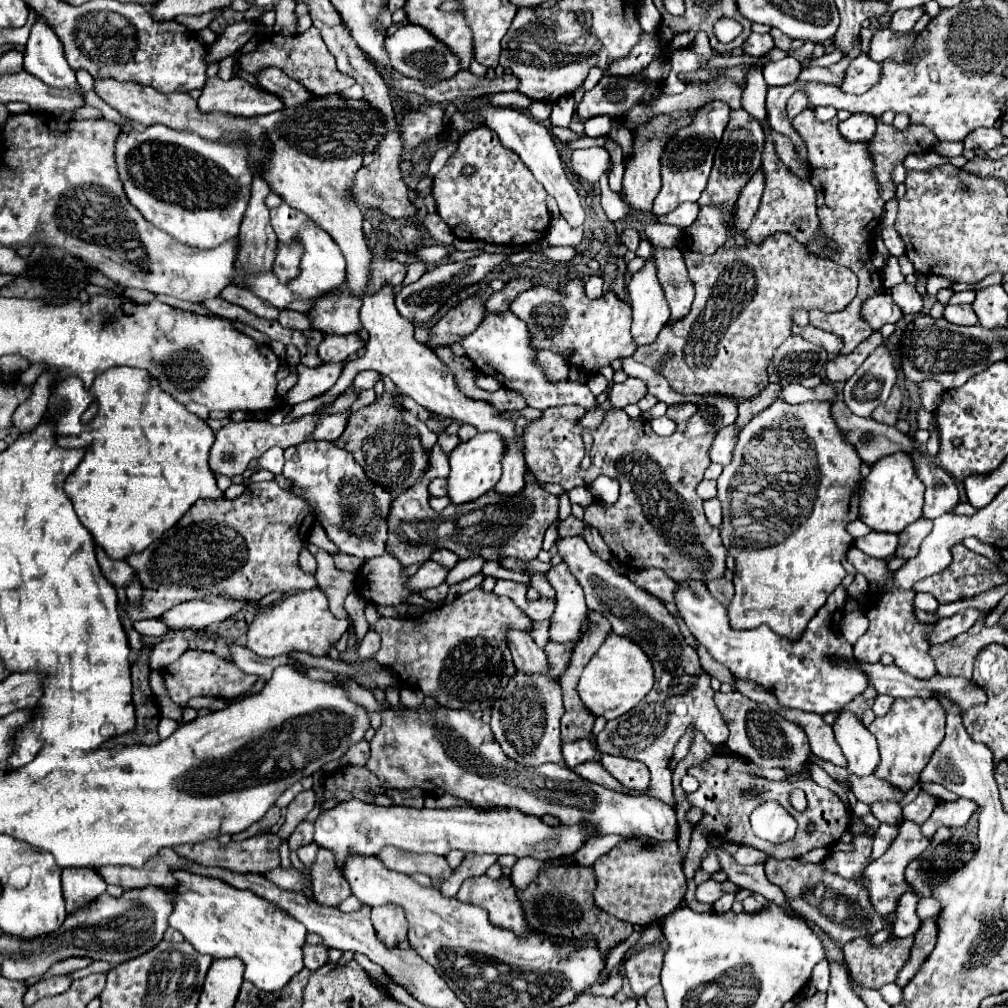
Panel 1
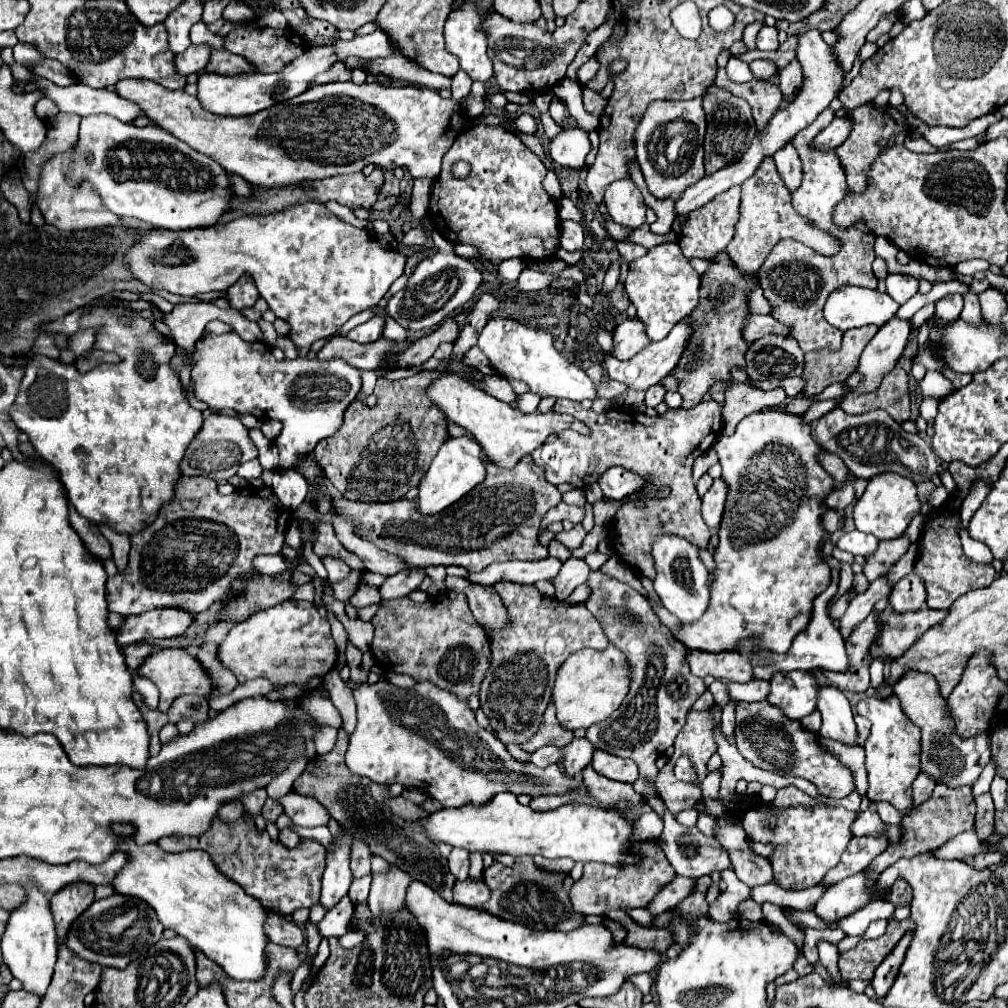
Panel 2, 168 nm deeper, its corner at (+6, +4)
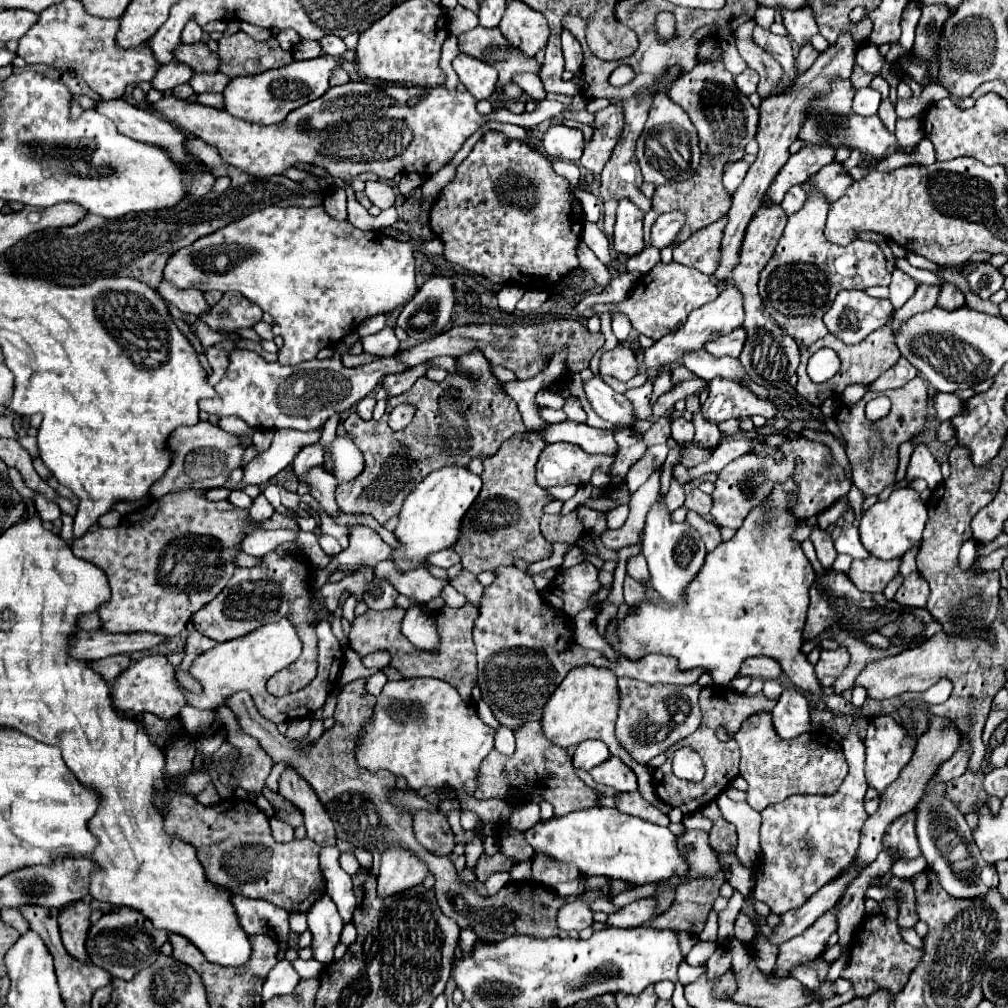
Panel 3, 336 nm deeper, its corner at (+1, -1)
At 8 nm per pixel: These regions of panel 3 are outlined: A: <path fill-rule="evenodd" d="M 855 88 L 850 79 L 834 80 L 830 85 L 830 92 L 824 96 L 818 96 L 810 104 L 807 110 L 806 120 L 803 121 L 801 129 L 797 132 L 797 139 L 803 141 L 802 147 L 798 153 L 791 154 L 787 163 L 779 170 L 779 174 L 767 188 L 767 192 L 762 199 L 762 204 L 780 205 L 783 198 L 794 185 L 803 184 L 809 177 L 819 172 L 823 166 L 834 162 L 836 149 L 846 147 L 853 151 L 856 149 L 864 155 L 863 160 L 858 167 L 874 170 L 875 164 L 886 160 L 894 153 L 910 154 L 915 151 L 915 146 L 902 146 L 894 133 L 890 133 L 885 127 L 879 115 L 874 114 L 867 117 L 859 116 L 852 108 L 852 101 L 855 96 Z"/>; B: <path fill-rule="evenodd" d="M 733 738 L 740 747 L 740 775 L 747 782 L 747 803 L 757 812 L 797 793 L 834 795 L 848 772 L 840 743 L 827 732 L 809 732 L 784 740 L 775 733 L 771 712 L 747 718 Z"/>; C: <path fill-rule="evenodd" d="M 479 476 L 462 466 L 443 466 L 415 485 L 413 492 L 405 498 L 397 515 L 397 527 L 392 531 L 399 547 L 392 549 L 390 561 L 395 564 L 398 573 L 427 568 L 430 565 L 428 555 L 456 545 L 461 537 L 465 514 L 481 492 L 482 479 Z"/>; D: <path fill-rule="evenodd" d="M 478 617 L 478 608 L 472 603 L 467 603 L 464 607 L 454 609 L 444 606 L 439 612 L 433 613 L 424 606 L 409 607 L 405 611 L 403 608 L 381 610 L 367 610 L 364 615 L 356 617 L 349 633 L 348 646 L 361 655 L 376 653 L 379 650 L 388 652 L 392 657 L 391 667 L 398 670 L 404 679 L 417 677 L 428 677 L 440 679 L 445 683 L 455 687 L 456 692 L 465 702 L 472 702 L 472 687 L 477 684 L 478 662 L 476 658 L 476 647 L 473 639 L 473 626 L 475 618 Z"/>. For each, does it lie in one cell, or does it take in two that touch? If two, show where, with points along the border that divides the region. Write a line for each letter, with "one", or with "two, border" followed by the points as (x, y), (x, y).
A: two, border (804, 146), (823, 143), (828, 144), (835, 150)
B: one
C: one
D: two, border (406, 611), (400, 632), (416, 648), (428, 652), (434, 652), (439, 646), (435, 613)

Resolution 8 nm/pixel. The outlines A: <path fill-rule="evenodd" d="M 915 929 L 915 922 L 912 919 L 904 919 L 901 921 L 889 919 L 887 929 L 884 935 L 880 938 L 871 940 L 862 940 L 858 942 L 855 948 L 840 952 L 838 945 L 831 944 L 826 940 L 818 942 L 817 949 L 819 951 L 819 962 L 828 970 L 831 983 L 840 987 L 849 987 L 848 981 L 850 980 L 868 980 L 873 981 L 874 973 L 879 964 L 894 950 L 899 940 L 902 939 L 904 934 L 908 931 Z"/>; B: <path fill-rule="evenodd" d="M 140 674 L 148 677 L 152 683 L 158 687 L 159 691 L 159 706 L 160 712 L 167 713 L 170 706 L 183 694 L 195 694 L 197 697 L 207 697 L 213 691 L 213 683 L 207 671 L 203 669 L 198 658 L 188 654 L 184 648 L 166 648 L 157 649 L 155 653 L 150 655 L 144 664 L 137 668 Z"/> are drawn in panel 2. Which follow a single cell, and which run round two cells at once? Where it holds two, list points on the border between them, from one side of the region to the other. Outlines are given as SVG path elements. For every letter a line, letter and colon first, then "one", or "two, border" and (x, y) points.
A: two, border (840, 952), (837, 962), (839, 972), (847, 981)
B: one

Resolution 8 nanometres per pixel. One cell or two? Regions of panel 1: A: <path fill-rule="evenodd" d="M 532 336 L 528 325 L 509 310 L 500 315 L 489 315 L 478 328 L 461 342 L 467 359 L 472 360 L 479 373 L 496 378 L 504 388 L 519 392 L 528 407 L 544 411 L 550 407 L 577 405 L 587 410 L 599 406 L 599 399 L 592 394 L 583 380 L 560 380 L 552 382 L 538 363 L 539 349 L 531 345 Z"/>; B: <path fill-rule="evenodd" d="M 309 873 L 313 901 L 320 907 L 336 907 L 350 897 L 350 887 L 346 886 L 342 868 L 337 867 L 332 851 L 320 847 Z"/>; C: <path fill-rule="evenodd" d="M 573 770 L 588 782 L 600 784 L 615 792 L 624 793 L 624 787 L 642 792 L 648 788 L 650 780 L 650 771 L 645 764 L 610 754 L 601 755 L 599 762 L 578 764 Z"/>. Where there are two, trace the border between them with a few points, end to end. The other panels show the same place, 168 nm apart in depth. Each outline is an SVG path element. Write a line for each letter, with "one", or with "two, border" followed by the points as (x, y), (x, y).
A: one
B: one
C: two, border (598, 763), (619, 783), (625, 786)

